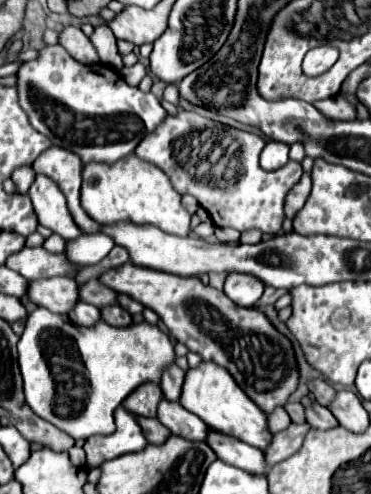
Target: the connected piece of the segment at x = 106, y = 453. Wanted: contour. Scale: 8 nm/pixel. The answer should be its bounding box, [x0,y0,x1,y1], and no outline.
[85,407,147,467]

